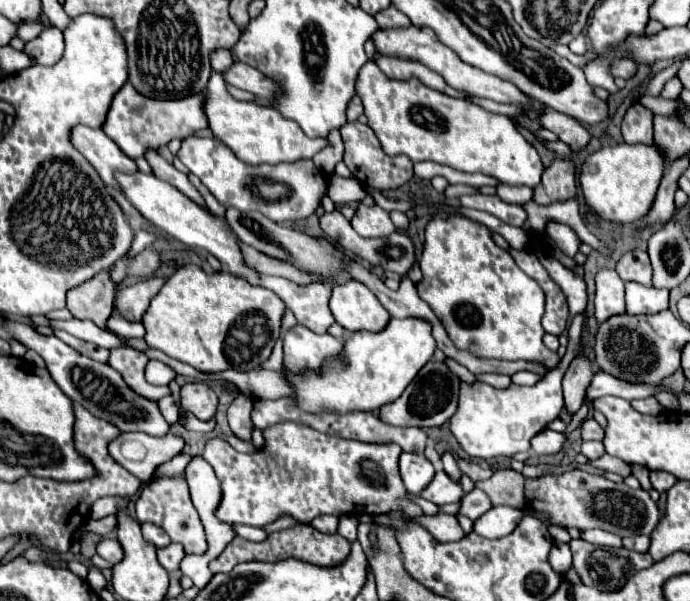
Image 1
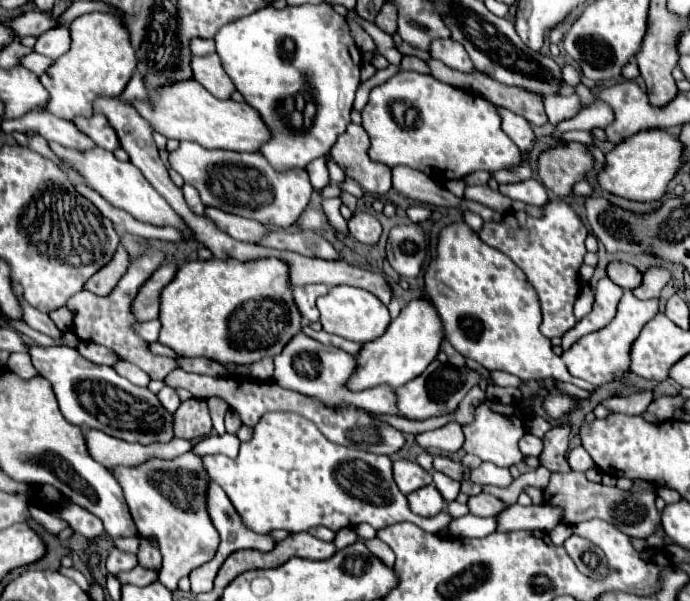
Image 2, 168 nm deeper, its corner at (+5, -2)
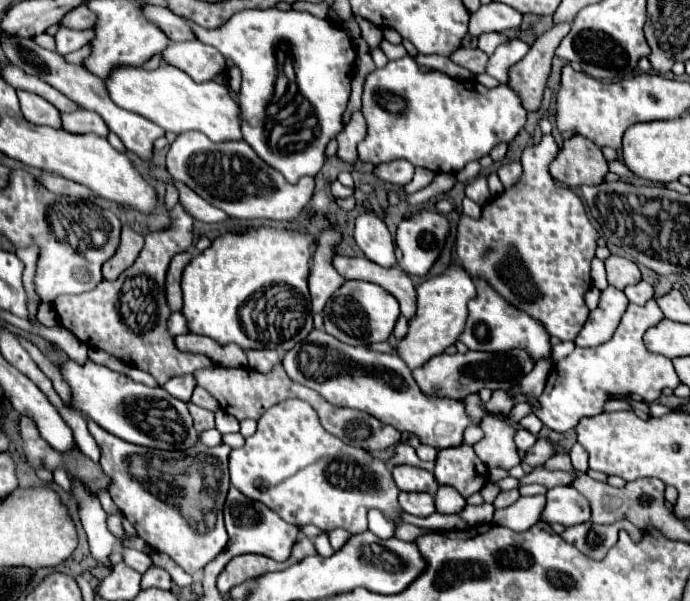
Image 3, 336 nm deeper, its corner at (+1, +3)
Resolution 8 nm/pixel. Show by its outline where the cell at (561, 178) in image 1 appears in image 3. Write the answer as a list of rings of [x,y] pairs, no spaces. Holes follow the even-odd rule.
[[[579,136],[565,140],[563,148],[551,164],[551,176],[569,188],[601,184],[607,172],[609,166],[601,154],[601,148]]]

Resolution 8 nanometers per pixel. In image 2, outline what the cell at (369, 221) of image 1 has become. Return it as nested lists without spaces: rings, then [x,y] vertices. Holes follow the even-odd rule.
[[[355,213],[349,219],[349,233],[363,245],[373,245],[381,237],[381,223],[371,213]]]

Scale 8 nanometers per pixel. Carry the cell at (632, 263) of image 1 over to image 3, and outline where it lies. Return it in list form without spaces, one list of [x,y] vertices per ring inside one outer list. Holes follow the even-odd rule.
[[[609,256],[605,260],[605,268],[607,268],[609,284],[619,290],[623,290],[629,284],[637,284],[641,280],[641,272],[633,260],[621,256]]]

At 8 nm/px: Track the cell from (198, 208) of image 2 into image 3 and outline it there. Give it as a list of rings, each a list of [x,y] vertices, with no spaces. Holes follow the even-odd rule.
[[[177,204],[171,210],[171,224],[165,230],[149,232],[145,246],[131,268],[117,280],[103,280],[95,290],[85,294],[65,294],[53,302],[59,322],[73,334],[87,334],[87,344],[125,360],[127,364],[149,372],[159,386],[173,376],[189,374],[207,366],[215,366],[205,354],[183,352],[175,346],[167,332],[169,306],[165,302],[165,274],[175,254],[185,252],[193,244],[193,218]]]

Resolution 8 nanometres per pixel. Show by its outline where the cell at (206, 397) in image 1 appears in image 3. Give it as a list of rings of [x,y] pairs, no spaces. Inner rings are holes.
[[[189,402],[189,412],[191,412],[193,420],[195,420],[195,430],[197,430],[197,432],[215,428],[215,414],[213,414],[213,412],[203,410],[203,408],[199,408],[199,406],[195,406],[195,404],[191,404],[191,402]]]

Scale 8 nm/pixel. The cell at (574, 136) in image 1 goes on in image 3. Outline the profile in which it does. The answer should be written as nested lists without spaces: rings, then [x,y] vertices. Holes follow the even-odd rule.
[[[569,22],[553,24],[545,34],[541,34],[527,56],[511,68],[511,82],[509,86],[515,88],[529,112],[537,110],[541,106],[543,88],[547,82],[547,76],[551,72],[551,60],[555,56],[555,48],[559,46],[561,38],[571,30]]]

